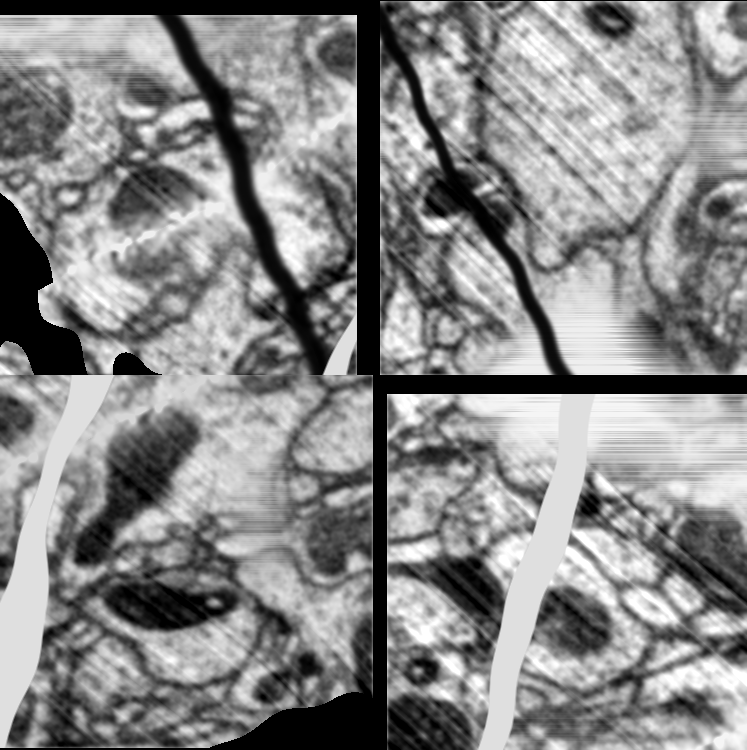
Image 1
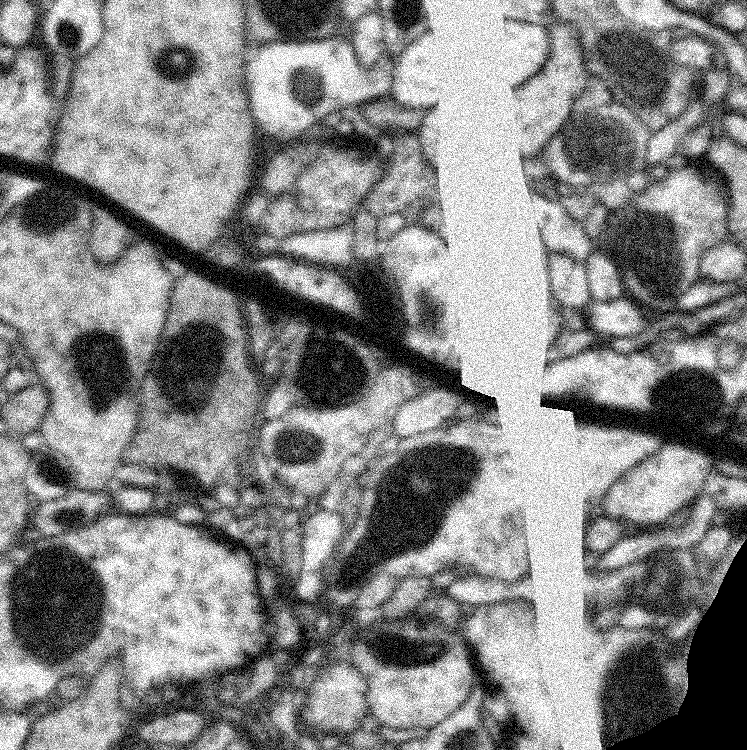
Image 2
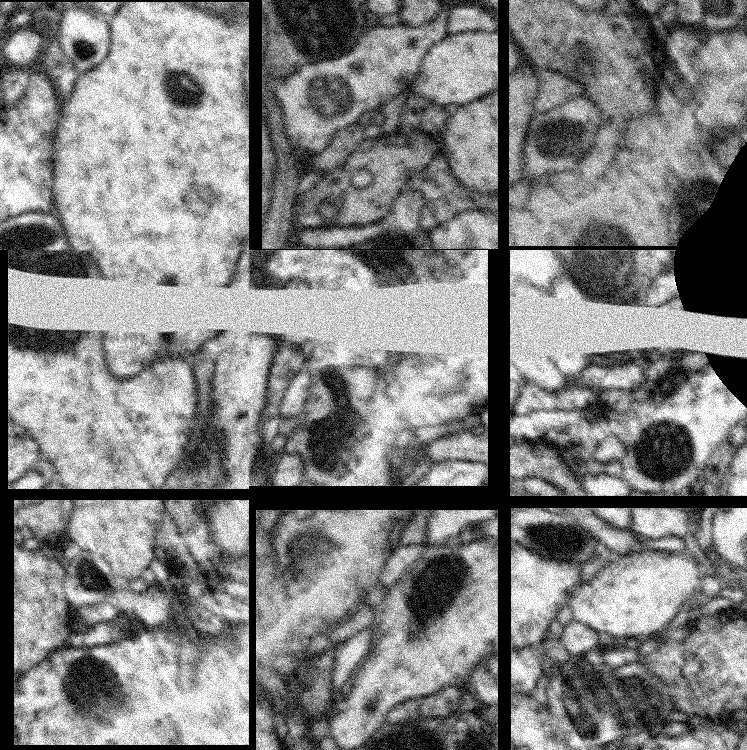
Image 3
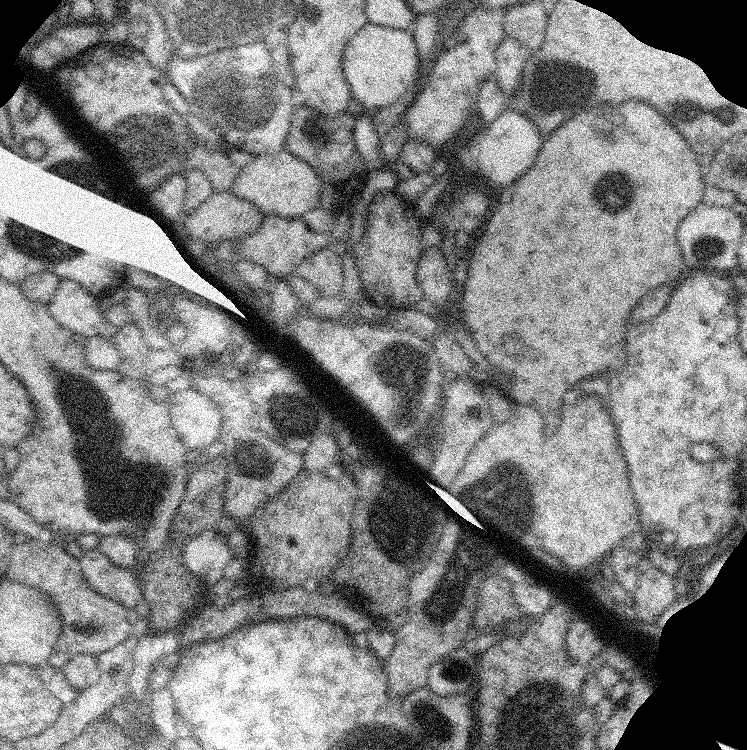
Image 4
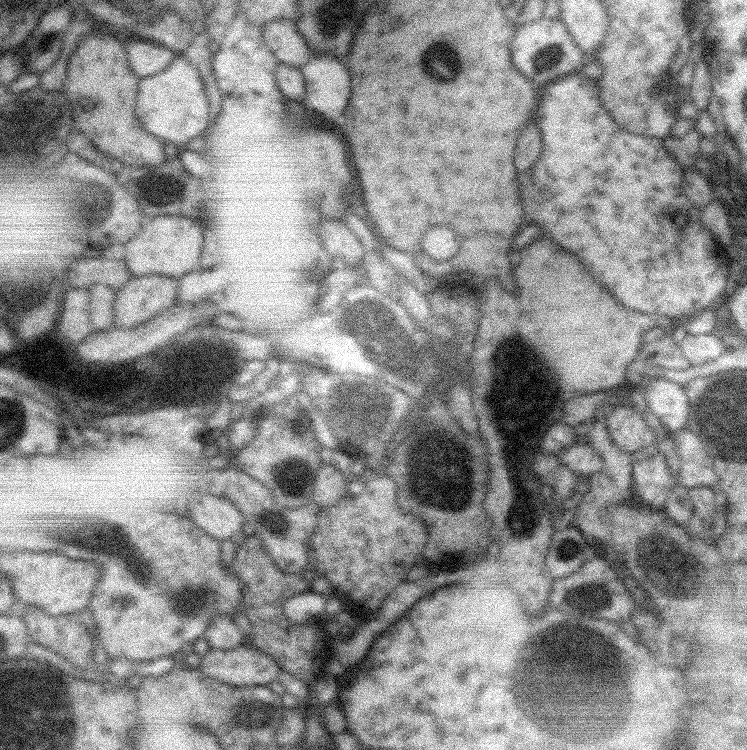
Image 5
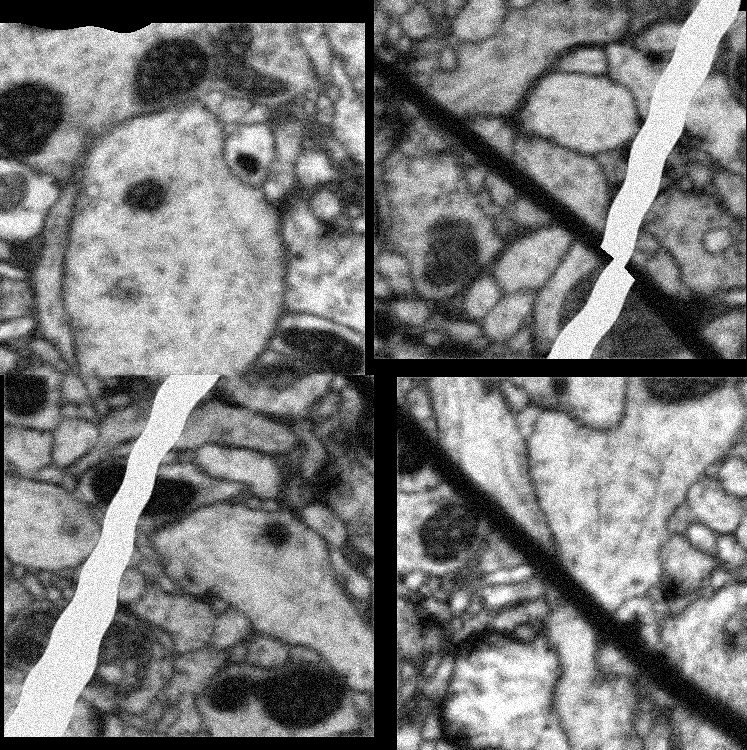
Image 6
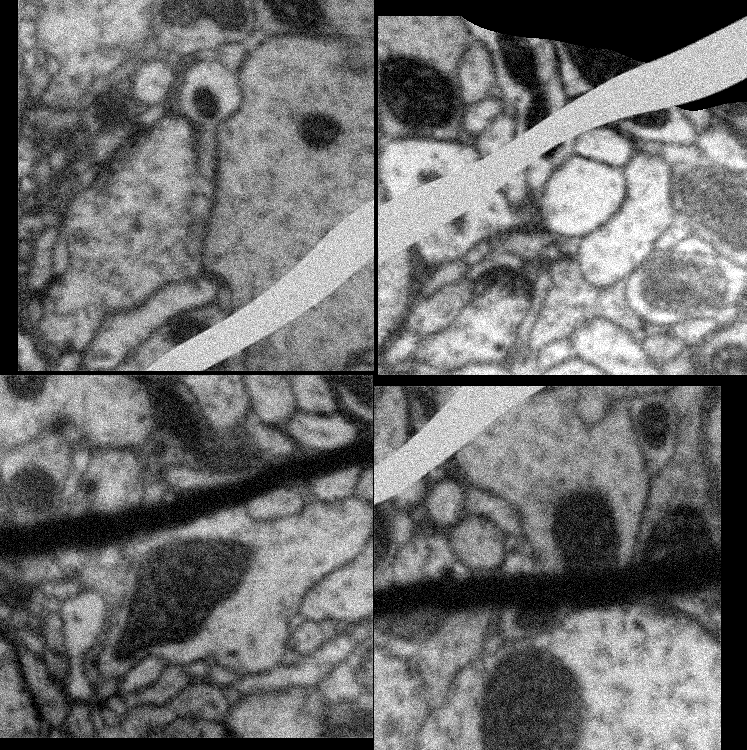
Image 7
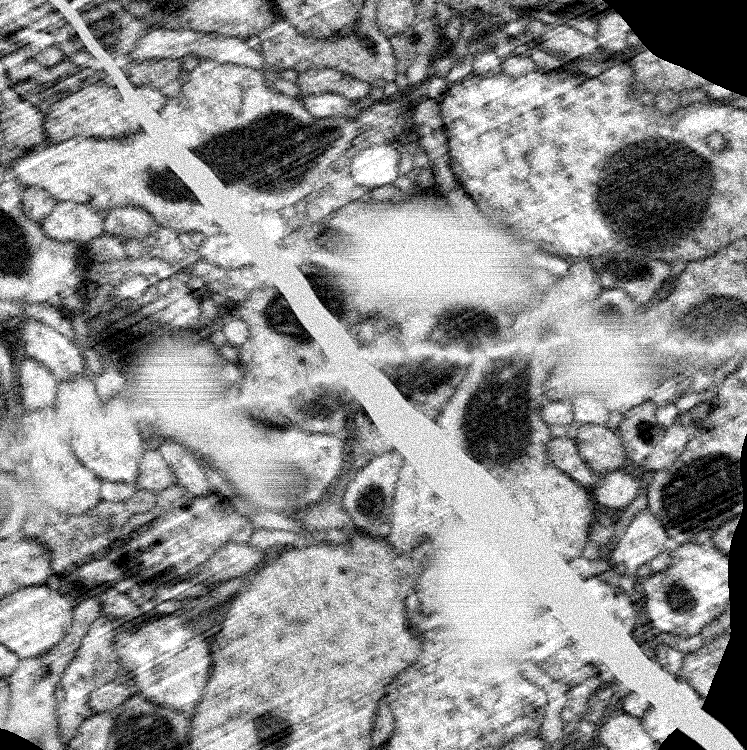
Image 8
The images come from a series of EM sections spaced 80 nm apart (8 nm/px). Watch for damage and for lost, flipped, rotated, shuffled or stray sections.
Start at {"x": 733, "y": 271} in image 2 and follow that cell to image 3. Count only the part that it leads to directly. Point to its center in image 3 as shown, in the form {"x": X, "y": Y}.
{"x": 664, "y": 287}

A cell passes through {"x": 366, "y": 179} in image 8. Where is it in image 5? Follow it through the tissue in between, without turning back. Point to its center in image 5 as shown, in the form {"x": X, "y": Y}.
{"x": 309, "y": 607}

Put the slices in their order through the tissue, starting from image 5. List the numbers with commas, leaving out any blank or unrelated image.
5, 4, 8, 7, 2, 1, 3, 6

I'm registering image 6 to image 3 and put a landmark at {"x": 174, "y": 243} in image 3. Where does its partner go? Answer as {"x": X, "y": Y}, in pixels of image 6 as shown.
{"x": 146, "y": 333}

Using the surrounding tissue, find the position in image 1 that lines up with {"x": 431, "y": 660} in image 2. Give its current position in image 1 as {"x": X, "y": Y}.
{"x": 212, "y": 615}

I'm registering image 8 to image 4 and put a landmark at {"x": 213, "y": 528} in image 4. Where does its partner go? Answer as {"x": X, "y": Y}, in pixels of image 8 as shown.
{"x": 360, "y": 183}

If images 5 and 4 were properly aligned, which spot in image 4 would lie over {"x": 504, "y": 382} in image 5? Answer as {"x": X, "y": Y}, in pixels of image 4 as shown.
{"x": 491, "y": 486}

